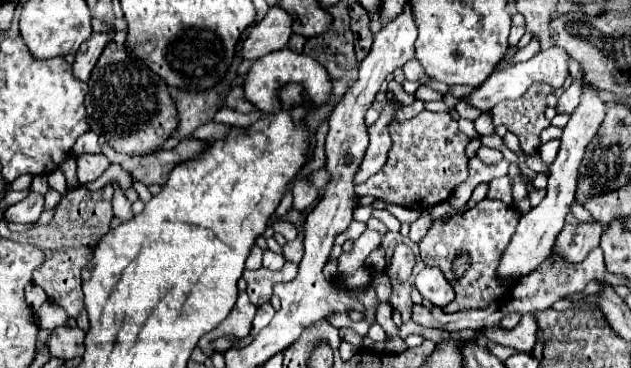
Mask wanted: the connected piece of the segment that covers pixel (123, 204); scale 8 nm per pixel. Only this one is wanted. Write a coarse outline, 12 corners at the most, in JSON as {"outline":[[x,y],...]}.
{"outline":[[123,191],[113,195],[113,211],[121,221],[133,217],[131,203]]}

